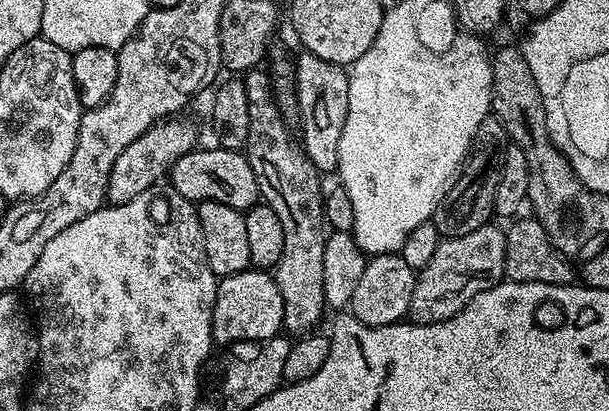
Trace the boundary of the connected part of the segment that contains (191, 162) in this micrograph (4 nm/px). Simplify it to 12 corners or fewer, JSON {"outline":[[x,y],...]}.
{"outline":[[192,150],[171,168],[187,202],[261,201],[247,153]]}

